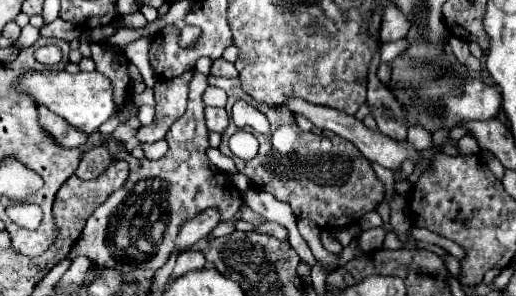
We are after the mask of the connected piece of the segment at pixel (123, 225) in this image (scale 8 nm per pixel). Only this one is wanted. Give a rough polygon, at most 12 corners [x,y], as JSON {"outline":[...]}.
{"outline":[[207,77],[159,161],[129,163],[123,189],[87,219],[71,253],[93,267],[153,273],[183,221],[243,203],[205,155]]}

